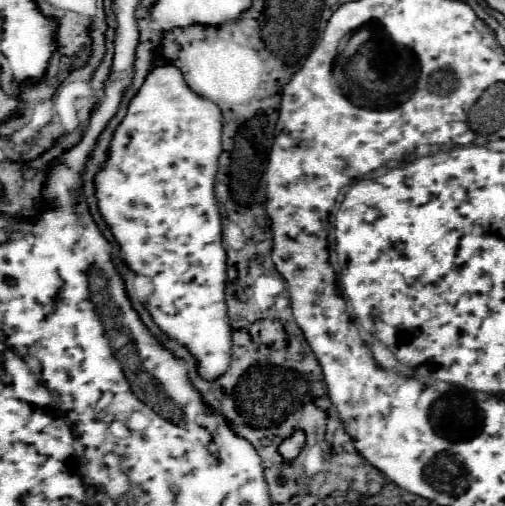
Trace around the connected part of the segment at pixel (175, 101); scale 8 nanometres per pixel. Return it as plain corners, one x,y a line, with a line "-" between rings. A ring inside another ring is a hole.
157,58
155,68
151,70
151,74
147,76
145,84
141,86
139,94
133,98
133,102
129,104
127,116
125,120
119,124
113,140
111,140
111,152
109,152
109,160
105,162
103,172
97,174
95,184
97,184
97,198
99,198
99,208
103,218
107,220
107,224
113,228
113,236
121,246
121,256
123,260
129,264
129,268
139,274
139,276
151,276
155,282
155,292
153,296
147,300
147,308
155,320
155,324
169,334
171,338
175,338
177,342
181,342
183,346
189,348
189,352
197,358
199,362
199,374
203,374
203,378
217,378
219,374
223,374
231,362
231,328
229,328
229,320
227,320
227,306
225,306
225,262
223,262
223,244
221,244
221,216
219,216
219,208
217,208
217,200
213,194
213,184
215,184
215,174
217,174
217,160
221,154
221,114
219,114
219,106
215,106
213,102
207,102
205,98
199,98
195,92
191,92
191,88
183,82
179,70
175,70
175,66
163,62
161,58

